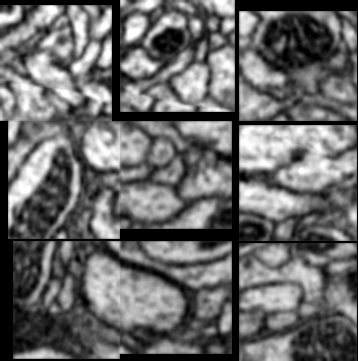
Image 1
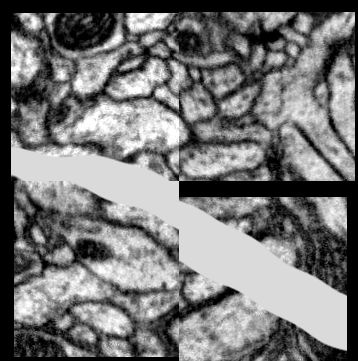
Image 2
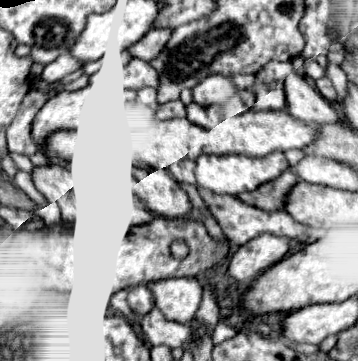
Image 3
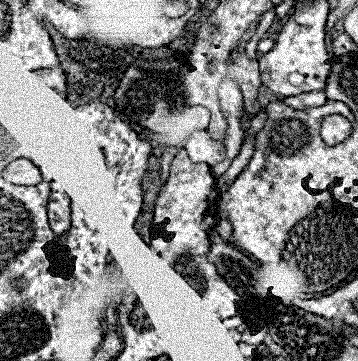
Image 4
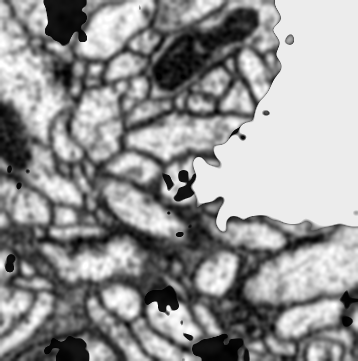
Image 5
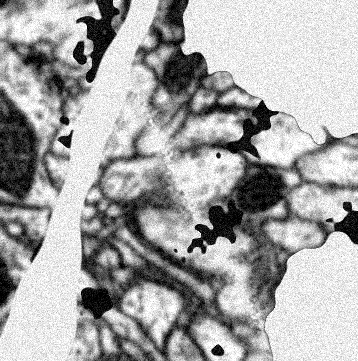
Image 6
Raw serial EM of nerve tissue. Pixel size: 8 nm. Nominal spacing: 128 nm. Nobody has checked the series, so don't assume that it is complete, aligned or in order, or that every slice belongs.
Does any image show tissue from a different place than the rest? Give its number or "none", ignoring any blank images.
4

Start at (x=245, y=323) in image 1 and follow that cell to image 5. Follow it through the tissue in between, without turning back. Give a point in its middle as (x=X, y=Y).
(x=162, y=349)

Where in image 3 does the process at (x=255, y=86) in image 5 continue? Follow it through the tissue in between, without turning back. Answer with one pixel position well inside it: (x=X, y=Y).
(x=307, y=104)

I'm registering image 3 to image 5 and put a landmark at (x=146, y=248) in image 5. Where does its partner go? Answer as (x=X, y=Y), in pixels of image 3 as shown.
(x=187, y=241)

